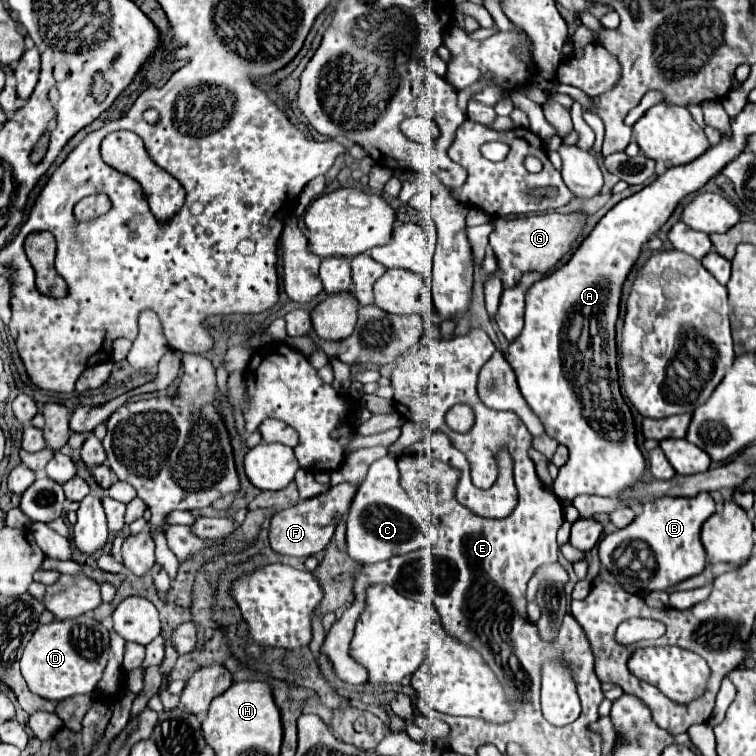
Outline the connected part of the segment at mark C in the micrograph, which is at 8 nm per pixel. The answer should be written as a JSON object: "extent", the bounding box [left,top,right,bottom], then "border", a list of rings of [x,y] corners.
{"extent":[346,456,436,564],"border":[[[384,456],[376,460],[364,482],[360,484],[346,518],[346,546],[348,556],[360,564],[374,564],[390,560],[392,556],[408,554],[426,548],[436,540],[436,528],[418,518],[418,510],[400,486],[396,458]]]}

